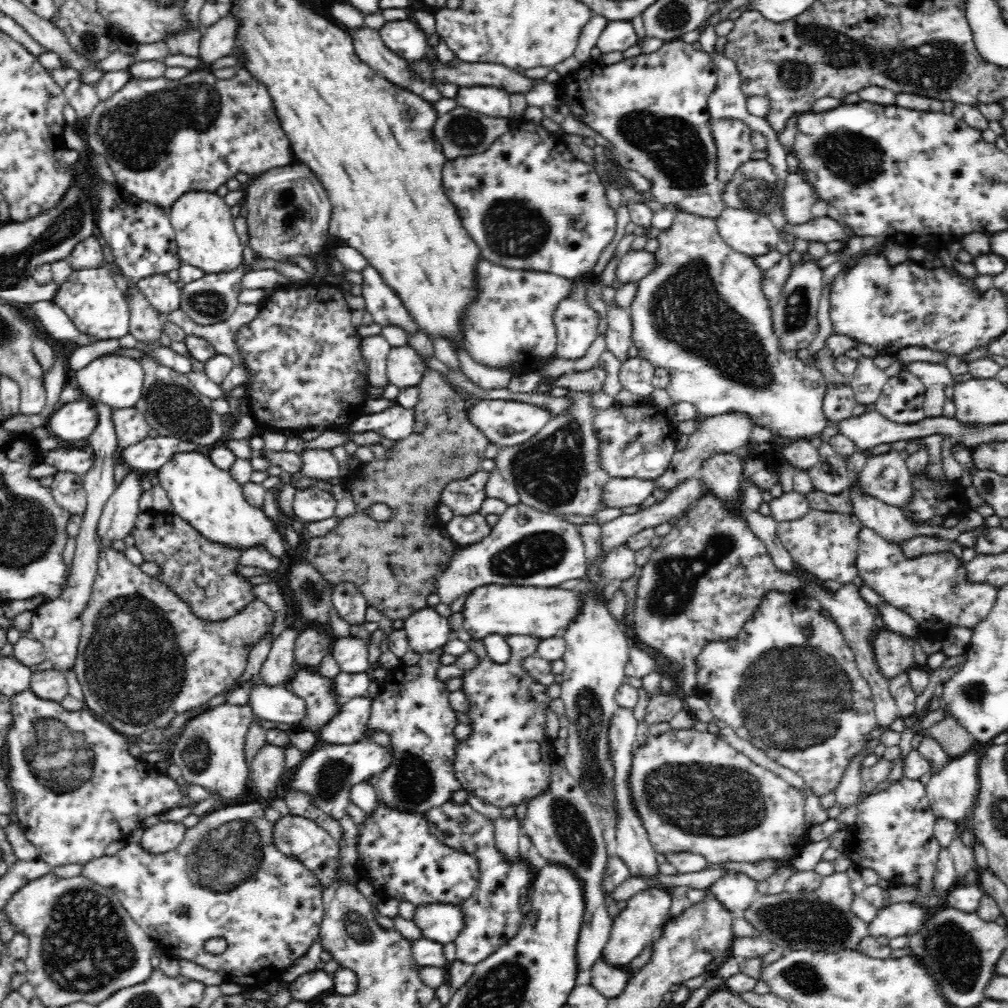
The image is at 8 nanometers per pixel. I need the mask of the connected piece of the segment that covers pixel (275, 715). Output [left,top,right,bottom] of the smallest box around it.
[247,686,306,725]

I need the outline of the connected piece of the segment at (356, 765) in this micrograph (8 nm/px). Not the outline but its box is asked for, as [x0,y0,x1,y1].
[287,741,393,820]

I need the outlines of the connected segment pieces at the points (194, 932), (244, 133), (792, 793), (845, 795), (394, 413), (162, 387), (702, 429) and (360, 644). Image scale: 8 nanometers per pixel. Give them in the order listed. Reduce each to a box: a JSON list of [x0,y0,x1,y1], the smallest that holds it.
[[80,802,324,989],[84,68,296,210],[629,728,811,864],[834,739,880,810],[348,403,415,442],[135,355,227,446],[654,413,753,492],[331,636,369,674]]

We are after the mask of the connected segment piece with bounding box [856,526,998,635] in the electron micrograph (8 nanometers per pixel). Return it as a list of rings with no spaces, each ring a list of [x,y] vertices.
[[[866,526],[860,529],[858,542],[856,566],[864,584],[892,606],[910,614],[920,626],[922,635],[930,630],[930,624],[934,628],[939,622],[947,628],[962,626],[974,630],[996,602],[998,587],[968,580],[965,574],[968,564],[952,552],[906,558],[900,546],[884,540]]]

